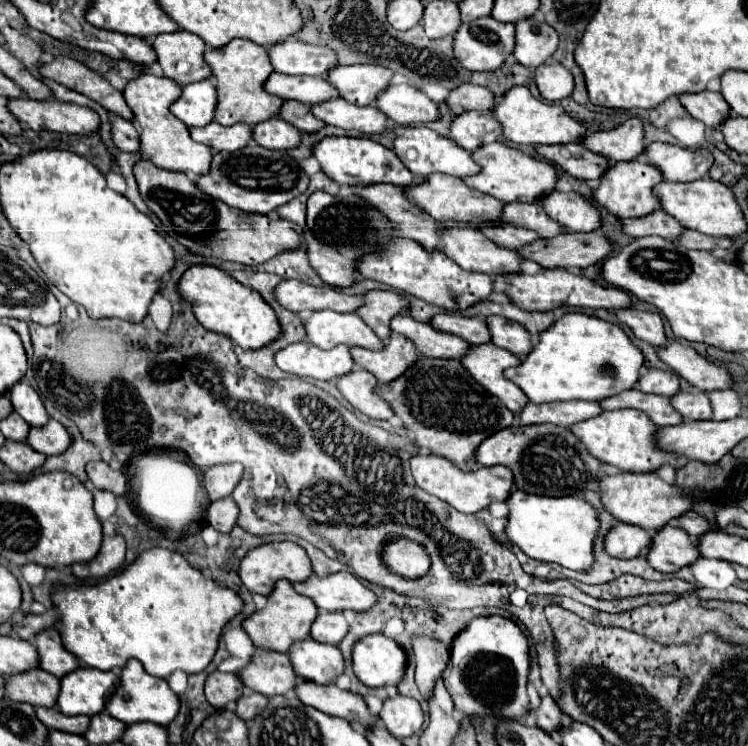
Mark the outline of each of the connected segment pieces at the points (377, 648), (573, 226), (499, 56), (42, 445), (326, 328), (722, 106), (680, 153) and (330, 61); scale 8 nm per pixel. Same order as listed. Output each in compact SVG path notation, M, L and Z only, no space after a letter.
M366 635L354 645L352 663L356 677L368 687L398 685L406 671L406 653L384 635Z
M554 189L540 199L540 205L566 231L594 231L600 227L598 209L574 191Z
M482 17L478 21L464 23L454 35L454 57L470 71L496 71L508 55L512 55L516 27L512 23L496 21L494 17Z
M50 419L44 427L32 427L28 435L28 445L44 455L60 455L70 445L70 435L56 419Z
M316 311L304 319L304 329L306 339L320 349L332 349L340 343L366 349L382 349L384 345L356 313Z
M712 91L686 93L680 97L680 101L694 119L706 123L712 129L718 129L722 121L730 117L730 109L722 93L712 93Z
M650 143L642 155L656 165L668 181L696 181L706 177L712 155L706 149L684 149L668 143Z
M286 39L268 47L268 57L274 71L286 75L326 75L338 63L332 49L306 45L298 39Z

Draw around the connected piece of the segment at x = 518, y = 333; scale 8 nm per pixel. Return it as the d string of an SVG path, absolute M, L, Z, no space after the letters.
M486 317L486 325L492 333L494 345L514 355L526 355L530 351L530 335L516 321L508 321L504 317Z

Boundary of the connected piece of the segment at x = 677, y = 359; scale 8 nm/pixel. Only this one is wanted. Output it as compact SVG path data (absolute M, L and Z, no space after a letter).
M678 341L658 347L656 355L670 369L674 369L680 377L684 377L690 385L698 387L700 391L716 391L716 389L732 387L732 377L724 367L710 365L692 347L686 347Z

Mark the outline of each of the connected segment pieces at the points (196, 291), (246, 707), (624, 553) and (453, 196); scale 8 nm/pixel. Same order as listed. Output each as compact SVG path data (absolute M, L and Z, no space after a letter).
M192 265L190 269L186 269L178 281L178 293L186 303L192 305L192 311L202 327L206 327L208 331L224 333L242 349L258 349L266 343L272 343L280 333L276 315L272 307L264 305L260 293L244 287L226 271L214 265Z
M246 693L238 699L238 717L244 719L246 723L252 721L252 717L256 717L260 711L264 711L264 707L268 705L268 697L260 695L260 693Z
M618 521L614 527L608 529L604 537L604 551L612 557L632 559L632 557L638 557L640 551L644 551L650 545L650 539L652 539L652 533L636 525L626 525Z
M432 173L432 175L424 177L424 181L420 185L416 185L416 189L404 189L404 197L412 197L412 201L416 201L416 205L420 205L420 209L424 209L434 219L440 219L440 221L456 219L462 223L474 223L478 219L478 225L482 225L482 223L500 221L500 213L502 213L502 207L500 207L502 203L498 199L484 195L476 189L470 189L464 185L462 179L444 175L444 173Z

